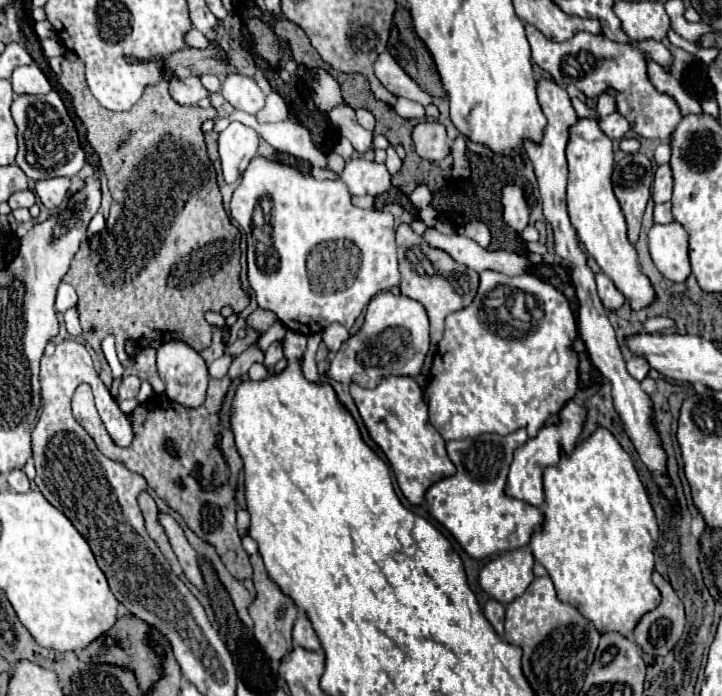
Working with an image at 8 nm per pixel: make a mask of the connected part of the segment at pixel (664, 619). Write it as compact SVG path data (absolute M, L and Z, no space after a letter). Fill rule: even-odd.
M655 571L653 583L661 589L661 603L645 613L633 629L635 643L649 655L667 655L679 641L685 627L683 603L673 587Z

